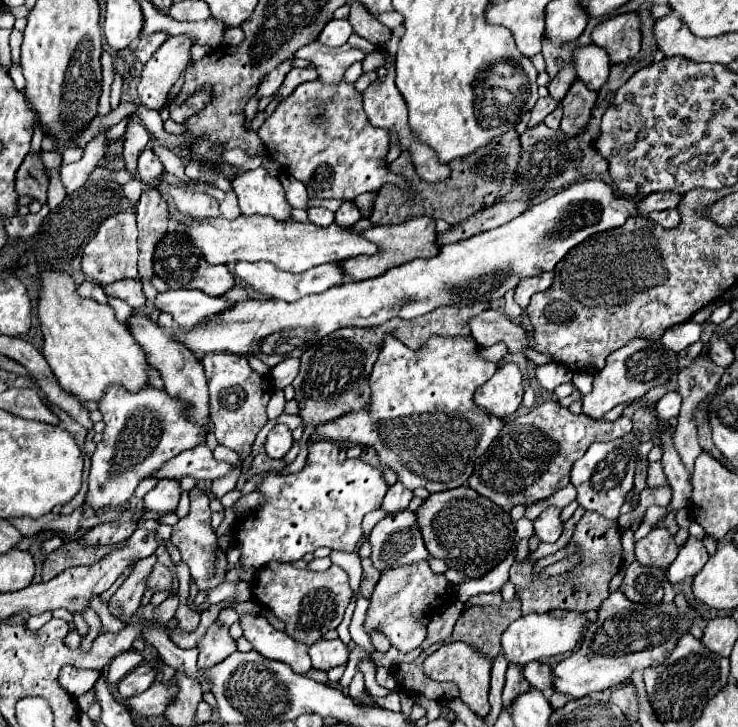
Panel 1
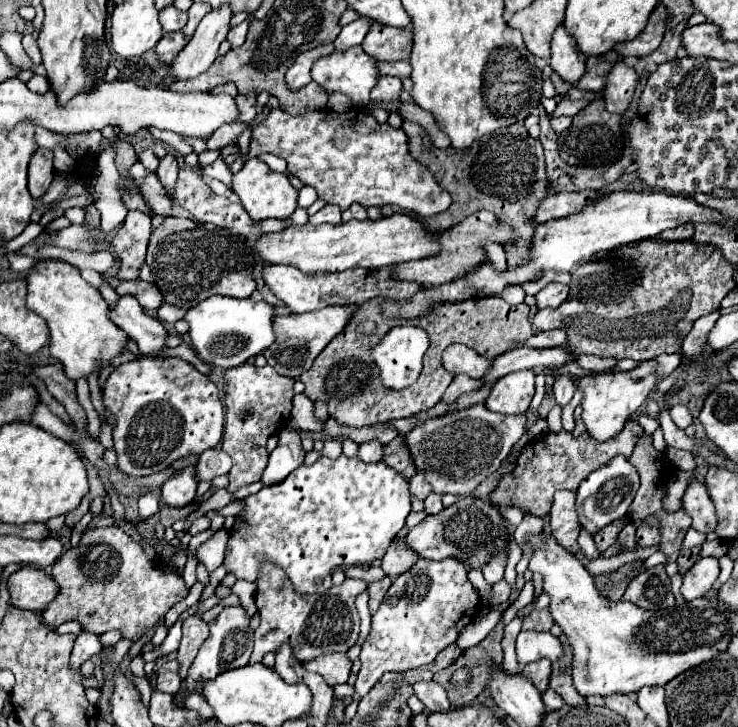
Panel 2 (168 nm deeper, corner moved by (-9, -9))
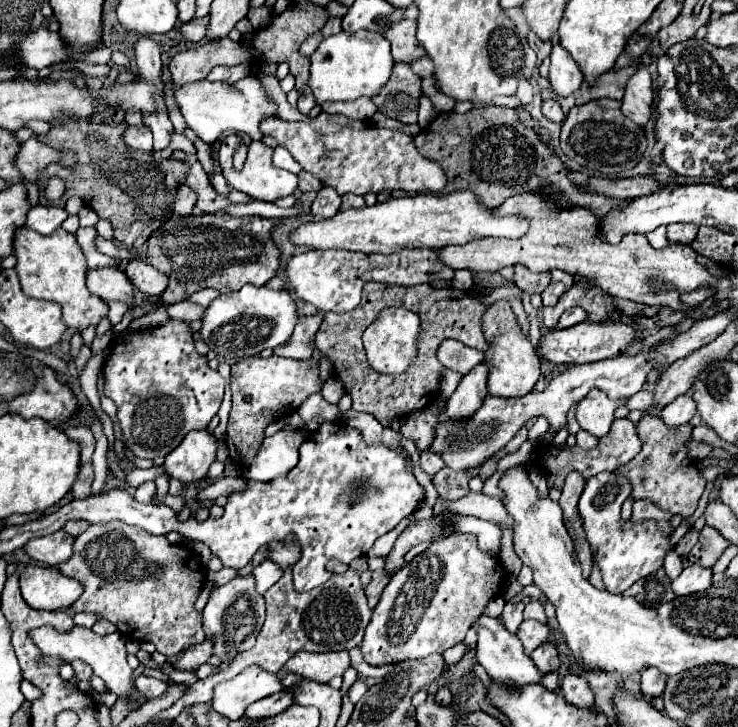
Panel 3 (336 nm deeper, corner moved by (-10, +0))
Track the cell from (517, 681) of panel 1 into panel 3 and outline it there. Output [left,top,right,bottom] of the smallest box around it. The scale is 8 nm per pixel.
[530,642,560,674]

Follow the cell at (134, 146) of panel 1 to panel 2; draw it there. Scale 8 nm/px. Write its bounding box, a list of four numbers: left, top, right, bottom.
[139,173,173,217]

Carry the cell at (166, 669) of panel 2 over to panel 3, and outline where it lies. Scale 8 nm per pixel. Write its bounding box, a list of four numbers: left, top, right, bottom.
[174,640,214,670]

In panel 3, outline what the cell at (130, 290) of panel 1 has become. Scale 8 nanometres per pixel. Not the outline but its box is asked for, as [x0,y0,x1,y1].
[126,260,168,296]

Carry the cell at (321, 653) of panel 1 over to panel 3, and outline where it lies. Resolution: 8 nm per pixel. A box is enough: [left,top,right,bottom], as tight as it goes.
[276,652,350,684]

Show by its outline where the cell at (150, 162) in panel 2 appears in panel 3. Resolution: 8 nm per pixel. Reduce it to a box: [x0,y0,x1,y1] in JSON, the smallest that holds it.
[122,126,152,150]

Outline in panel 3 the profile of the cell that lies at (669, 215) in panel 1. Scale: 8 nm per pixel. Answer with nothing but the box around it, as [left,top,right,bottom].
[666,224,698,244]

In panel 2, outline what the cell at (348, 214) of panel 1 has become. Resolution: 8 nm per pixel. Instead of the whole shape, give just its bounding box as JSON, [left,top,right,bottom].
[343,205,367,221]

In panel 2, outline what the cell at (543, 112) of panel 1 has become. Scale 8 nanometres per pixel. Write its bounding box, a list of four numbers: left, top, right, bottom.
[549,87,597,117]

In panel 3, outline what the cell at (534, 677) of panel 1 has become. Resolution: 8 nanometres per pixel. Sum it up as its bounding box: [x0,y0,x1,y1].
[562,674,594,710]

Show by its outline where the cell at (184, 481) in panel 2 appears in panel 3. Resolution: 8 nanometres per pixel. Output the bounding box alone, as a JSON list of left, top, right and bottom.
[164,430,216,482]

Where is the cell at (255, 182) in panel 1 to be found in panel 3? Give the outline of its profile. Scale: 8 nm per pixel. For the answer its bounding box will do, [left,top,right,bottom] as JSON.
[222,142,298,202]

